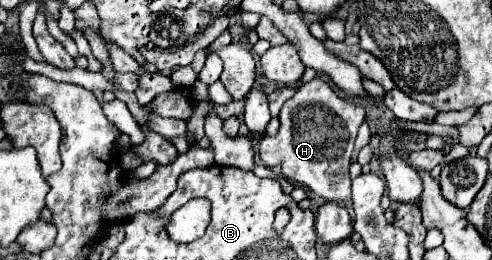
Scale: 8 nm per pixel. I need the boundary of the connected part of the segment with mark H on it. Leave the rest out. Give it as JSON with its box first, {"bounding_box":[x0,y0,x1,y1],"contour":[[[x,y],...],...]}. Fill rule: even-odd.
{"bounding_box":[260,76,366,204],"contour":[[[320,76],[312,78],[308,84],[304,84],[296,94],[282,106],[280,110],[280,130],[276,138],[264,138],[260,142],[260,160],[268,168],[278,168],[280,174],[294,184],[304,184],[314,194],[318,194],[326,202],[340,202],[348,204],[351,201],[351,177],[348,174],[352,158],[352,148],[356,140],[358,126],[362,124],[366,112],[356,102],[346,102],[346,98],[340,98],[334,88],[330,88],[328,82],[324,82]]]}

